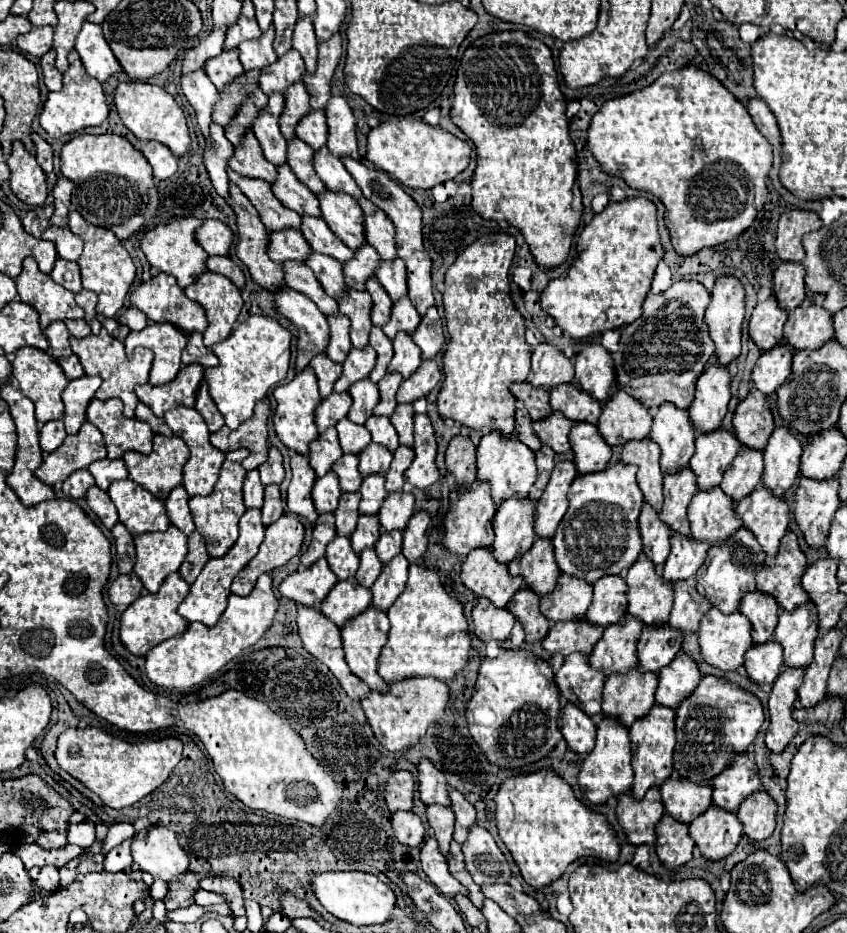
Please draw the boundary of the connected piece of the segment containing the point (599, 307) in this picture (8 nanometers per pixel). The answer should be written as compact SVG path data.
M627 199L621 203L609 203L593 221L583 229L577 241L577 257L565 275L553 279L541 293L541 307L555 319L555 325L569 333L573 339L583 339L607 329L619 329L641 317L641 305L649 293L653 273L663 257L663 245L657 233L657 211L647 199Z

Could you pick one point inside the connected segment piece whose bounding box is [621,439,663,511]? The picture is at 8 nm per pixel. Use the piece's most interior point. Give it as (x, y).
(644, 454)

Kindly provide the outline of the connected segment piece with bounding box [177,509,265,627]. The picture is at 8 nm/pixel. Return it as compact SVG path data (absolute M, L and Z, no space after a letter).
M247 509L239 521L239 539L237 543L231 547L231 551L227 555L223 555L221 559L209 559L207 565L203 567L203 571L199 573L197 581L191 585L189 589L189 595L183 599L183 603L179 605L177 613L187 619L189 623L193 621L199 621L207 627L213 627L219 617L223 615L225 607L227 607L227 597L229 597L229 587L231 587L231 581L237 577L237 573L257 555L257 549L261 545L265 537L265 527L261 523L261 511L259 509Z

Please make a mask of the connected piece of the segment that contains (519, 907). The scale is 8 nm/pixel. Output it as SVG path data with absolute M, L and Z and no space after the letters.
M505 883L483 885L481 891L483 891L485 897L493 899L511 917L539 913L539 903L533 897L525 895L523 891L515 891L511 885L505 885Z

